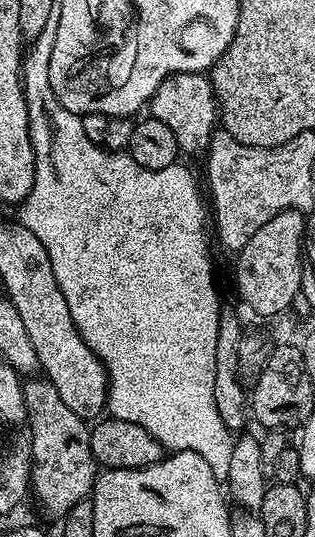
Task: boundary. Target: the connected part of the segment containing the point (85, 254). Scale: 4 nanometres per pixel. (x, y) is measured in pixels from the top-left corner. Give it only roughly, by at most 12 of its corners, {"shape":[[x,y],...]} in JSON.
{"shape":[[22,55],[45,246],[106,411],[227,480],[200,187]]}

